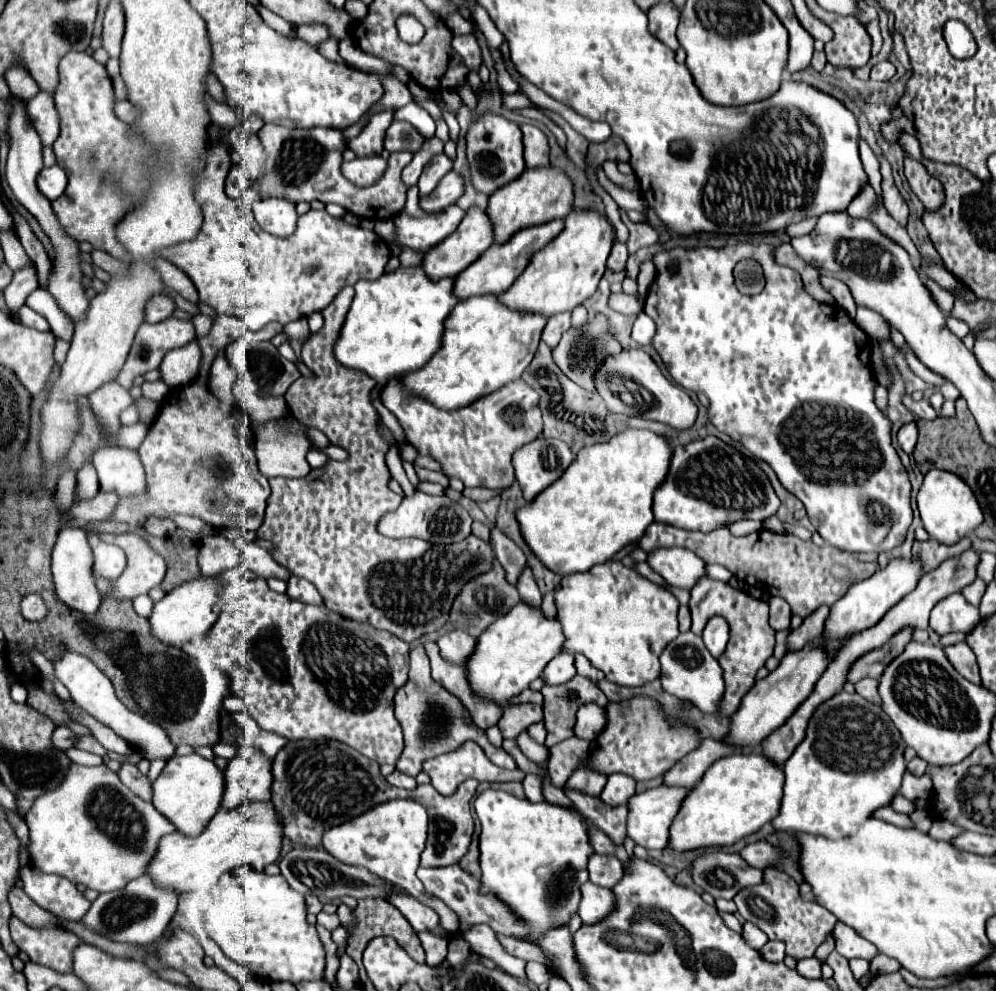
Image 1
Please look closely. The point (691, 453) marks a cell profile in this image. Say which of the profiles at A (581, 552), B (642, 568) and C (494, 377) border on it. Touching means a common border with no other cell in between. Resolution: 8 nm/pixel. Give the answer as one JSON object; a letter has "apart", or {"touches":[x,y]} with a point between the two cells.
{"A":{"touches":[660,485]},"B":"apart","C":"apart"}

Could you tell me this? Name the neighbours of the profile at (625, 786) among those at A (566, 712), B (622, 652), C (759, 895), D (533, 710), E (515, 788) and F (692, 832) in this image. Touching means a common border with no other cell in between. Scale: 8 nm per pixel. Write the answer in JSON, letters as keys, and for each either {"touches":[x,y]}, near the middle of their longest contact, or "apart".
{"A":"apart","B":"apart","C":"apart","D":"apart","E":"apart","F":"apart"}

